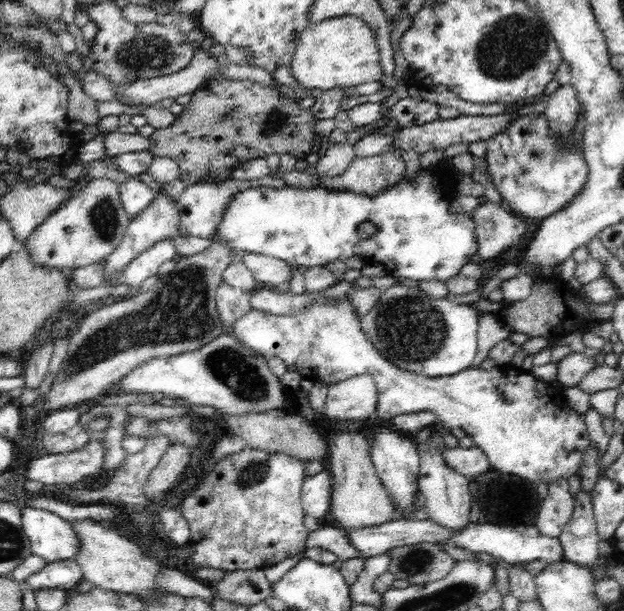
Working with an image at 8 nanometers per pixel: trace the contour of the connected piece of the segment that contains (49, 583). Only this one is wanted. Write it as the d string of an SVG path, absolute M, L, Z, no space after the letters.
M58 560L47 563L30 577L20 579L20 581L22 588L30 588L33 593L39 589L62 589L73 592L83 581L83 573L76 560Z

